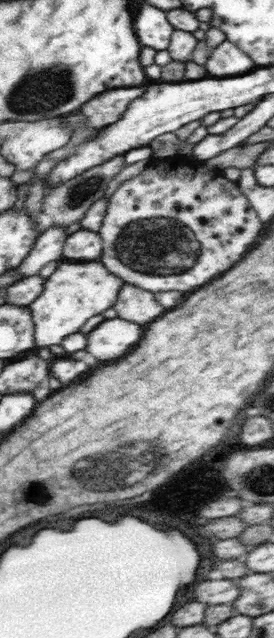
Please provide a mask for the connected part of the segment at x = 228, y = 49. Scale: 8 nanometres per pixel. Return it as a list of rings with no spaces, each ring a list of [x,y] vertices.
[[[223,42],[206,62],[206,70],[209,70],[213,76],[237,76],[243,72],[249,72],[255,68],[255,62],[245,56],[235,44]]]

